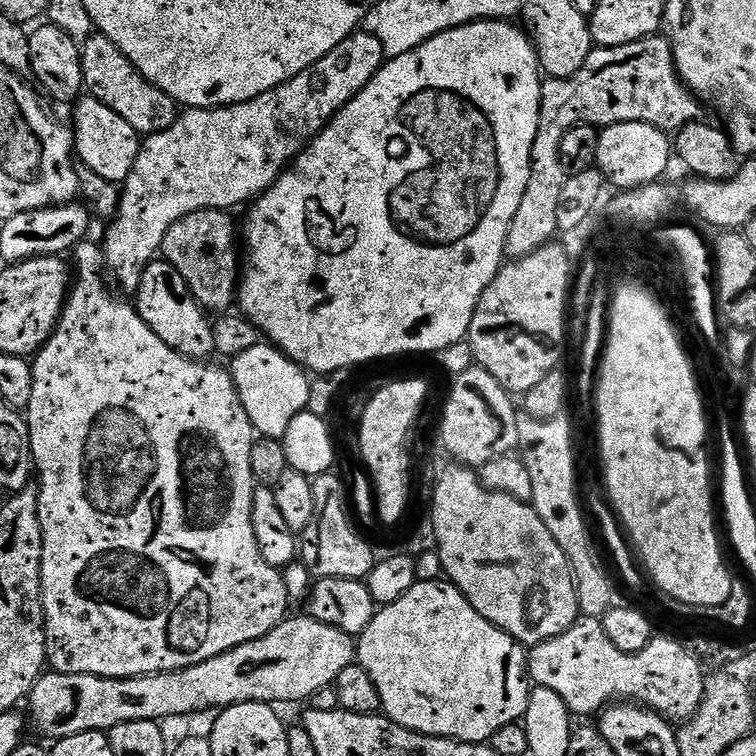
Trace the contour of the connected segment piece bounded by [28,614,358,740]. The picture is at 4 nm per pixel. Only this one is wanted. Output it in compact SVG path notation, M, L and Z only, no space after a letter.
M311 615L287 617L270 634L254 642L243 643L226 654L207 659L206 662L183 668L180 671L160 672L154 676L137 676L130 679L106 679L96 675L66 675L55 670L44 673L28 695L31 725L50 740L72 737L86 732L109 732L114 726L134 724L138 721L162 722L164 718L188 716L212 708L223 710L242 702L279 704L302 702L328 687L355 663L358 646L355 637L341 628L318 622Z

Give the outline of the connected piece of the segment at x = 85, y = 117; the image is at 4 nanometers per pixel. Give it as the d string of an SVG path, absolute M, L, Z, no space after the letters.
M91 94L85 95L75 108L74 152L78 160L106 180L113 182L127 180L140 154L141 133L135 132L130 122L126 122L126 118L110 110L110 106L98 102Z

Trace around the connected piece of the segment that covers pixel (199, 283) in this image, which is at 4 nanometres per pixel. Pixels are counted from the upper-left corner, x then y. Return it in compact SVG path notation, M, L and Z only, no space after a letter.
M207 208L198 210L170 226L170 230L164 239L162 249L163 259L170 261L173 266L190 282L190 290L196 295L201 306L209 313L224 314L228 308L237 303L238 289L242 284L242 267L240 268L240 244L236 241L236 220L231 211L222 208Z

